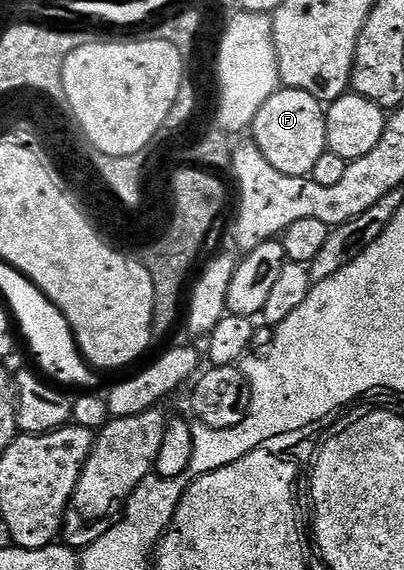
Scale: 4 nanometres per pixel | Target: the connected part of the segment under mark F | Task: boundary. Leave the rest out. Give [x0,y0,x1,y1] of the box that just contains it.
[250,89,328,178]

